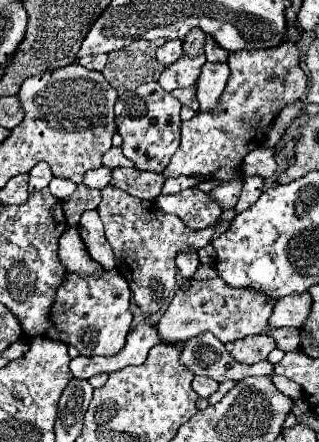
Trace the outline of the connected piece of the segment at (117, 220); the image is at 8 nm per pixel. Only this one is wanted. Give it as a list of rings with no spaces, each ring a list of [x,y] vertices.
[[[105,187],[101,191],[101,205],[97,211],[101,213],[101,221],[105,225],[105,237],[113,247],[115,261],[119,273],[129,281],[133,297],[145,317],[151,317],[159,311],[175,285],[175,257],[181,251],[197,251],[205,247],[215,233],[215,225],[209,229],[191,231],[177,215],[169,215],[155,207],[155,201],[137,199],[121,189]]]

